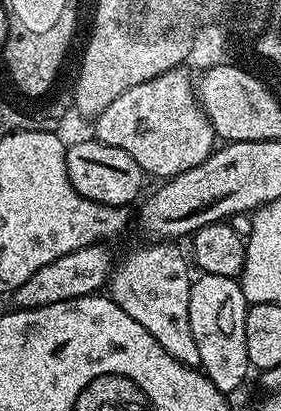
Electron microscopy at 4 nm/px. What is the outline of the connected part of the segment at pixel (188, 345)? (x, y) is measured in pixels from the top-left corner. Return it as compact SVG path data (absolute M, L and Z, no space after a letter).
M155 240L151 246L139 246L132 254L127 254L123 258L123 263L116 265L112 269L109 279L109 296L121 308L121 312L129 312L169 356L181 360L181 364L186 366L201 367L201 356L197 353L197 344L193 340L193 328L189 328L189 292L193 281L192 267L189 265L189 258L186 253L178 250L178 245L167 240Z

